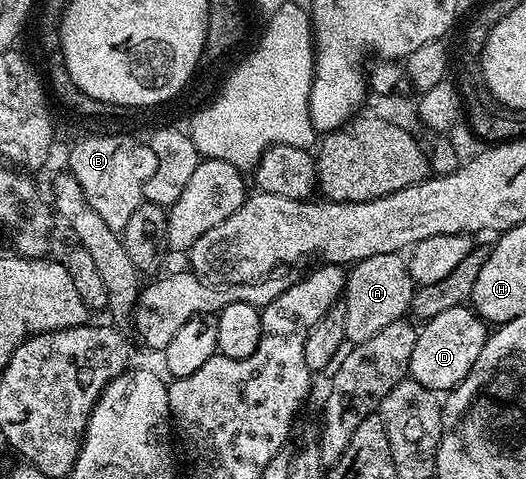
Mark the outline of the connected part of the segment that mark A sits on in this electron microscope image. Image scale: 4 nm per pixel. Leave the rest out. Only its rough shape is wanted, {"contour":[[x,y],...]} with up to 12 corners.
{"contour":[[372,254],[349,269],[351,345],[410,311],[406,256]]}

